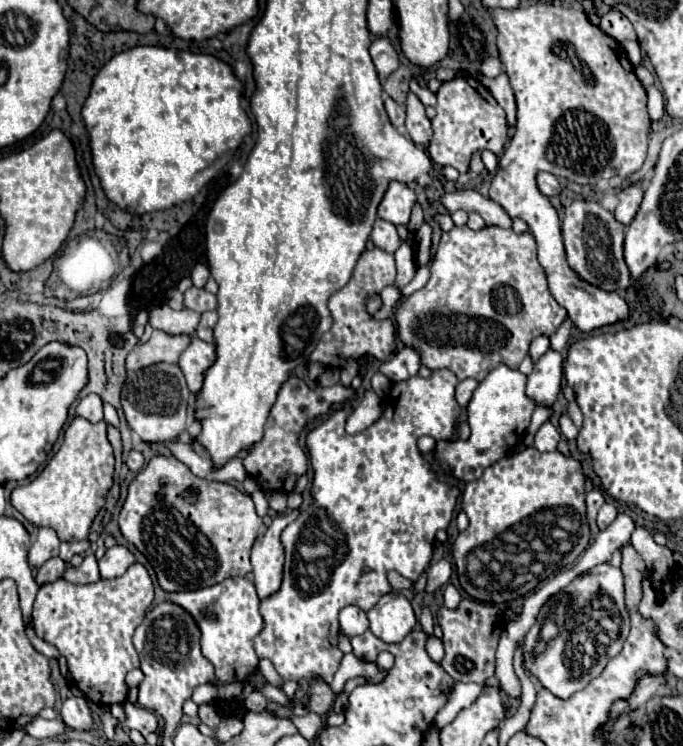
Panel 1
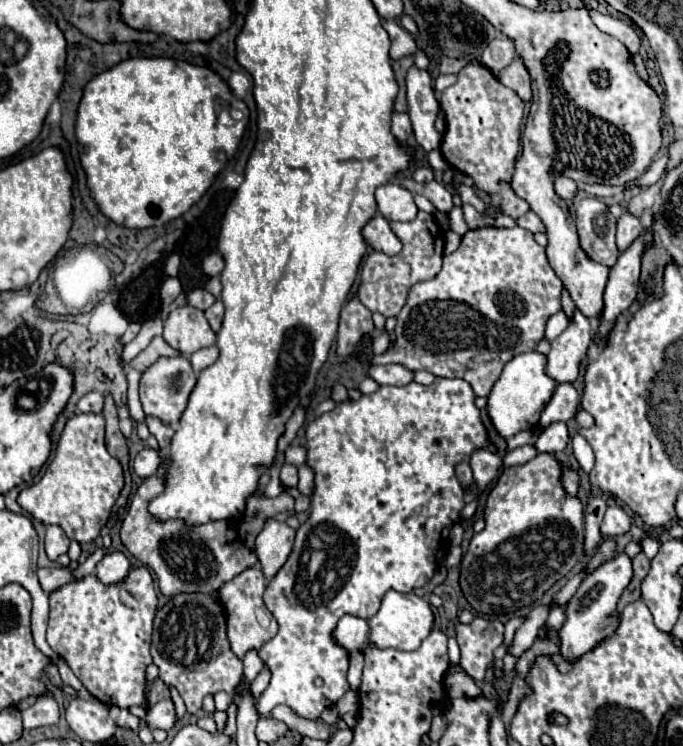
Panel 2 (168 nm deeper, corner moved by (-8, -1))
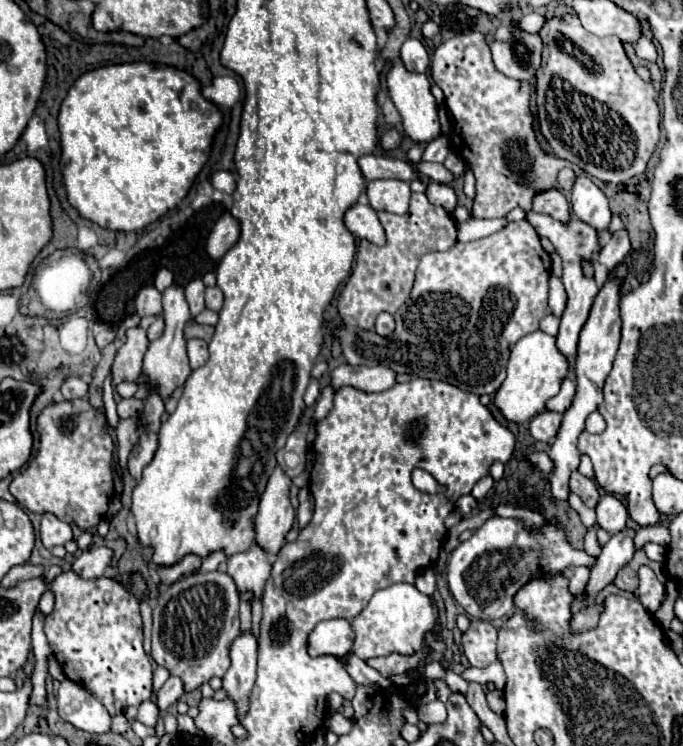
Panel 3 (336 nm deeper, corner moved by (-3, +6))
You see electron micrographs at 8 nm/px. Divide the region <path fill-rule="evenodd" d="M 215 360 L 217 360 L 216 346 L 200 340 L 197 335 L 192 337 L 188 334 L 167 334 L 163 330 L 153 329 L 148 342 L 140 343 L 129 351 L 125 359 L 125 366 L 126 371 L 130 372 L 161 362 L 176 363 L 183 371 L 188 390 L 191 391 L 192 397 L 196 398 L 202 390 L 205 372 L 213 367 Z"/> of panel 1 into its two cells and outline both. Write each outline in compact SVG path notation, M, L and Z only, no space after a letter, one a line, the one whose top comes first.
M153 329L148 342L140 343L129 351L125 359L126 371L137 371L153 364L175 364L183 350L191 344L188 334L167 334Z
M193 335L191 344L183 350L176 362L183 371L188 390L191 391L193 398L196 398L201 392L205 372L213 367L215 360L217 360L216 346L200 340L197 335Z

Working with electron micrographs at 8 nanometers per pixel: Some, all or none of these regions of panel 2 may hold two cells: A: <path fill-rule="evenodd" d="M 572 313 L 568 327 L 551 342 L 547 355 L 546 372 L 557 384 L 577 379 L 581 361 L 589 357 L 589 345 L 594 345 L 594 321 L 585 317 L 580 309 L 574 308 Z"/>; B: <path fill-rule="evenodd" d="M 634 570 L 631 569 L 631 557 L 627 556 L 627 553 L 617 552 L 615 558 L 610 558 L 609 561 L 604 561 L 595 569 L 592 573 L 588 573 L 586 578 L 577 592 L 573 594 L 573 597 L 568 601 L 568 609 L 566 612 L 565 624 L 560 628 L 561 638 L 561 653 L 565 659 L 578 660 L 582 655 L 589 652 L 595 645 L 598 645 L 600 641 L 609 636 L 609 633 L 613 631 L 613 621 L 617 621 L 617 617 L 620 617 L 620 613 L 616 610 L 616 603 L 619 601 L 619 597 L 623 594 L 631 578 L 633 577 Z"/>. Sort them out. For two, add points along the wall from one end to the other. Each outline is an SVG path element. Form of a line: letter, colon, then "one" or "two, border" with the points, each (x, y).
A: one
B: one

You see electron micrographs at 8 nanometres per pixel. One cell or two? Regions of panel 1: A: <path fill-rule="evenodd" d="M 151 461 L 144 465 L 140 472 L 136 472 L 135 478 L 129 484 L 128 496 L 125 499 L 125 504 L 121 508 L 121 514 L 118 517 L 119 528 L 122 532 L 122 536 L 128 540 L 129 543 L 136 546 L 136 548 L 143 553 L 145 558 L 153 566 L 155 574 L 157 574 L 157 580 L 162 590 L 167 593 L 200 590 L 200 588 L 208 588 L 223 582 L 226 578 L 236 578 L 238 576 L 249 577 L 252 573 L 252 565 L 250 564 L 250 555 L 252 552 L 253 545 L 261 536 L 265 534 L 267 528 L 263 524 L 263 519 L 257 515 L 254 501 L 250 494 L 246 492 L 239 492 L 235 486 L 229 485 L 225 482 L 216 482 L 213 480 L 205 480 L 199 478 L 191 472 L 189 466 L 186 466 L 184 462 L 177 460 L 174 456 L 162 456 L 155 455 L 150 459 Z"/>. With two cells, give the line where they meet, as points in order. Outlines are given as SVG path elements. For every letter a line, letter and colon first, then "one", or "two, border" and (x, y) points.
A: one

